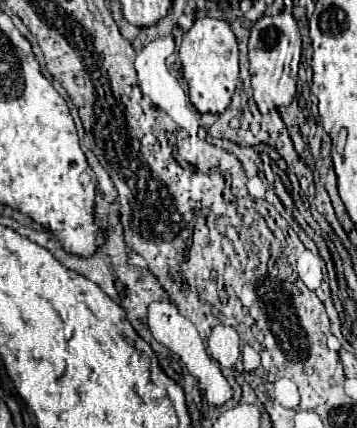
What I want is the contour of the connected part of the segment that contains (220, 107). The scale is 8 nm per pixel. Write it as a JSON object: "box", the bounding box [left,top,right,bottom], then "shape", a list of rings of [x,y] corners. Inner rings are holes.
{"box":[179,18,239,114],"shape":[[[199,18],[191,26],[189,32],[183,34],[183,42],[179,48],[179,58],[183,62],[183,78],[189,84],[189,100],[201,112],[223,114],[229,106],[231,96],[235,92],[239,80],[239,48],[237,38],[225,20],[217,18]]]}

